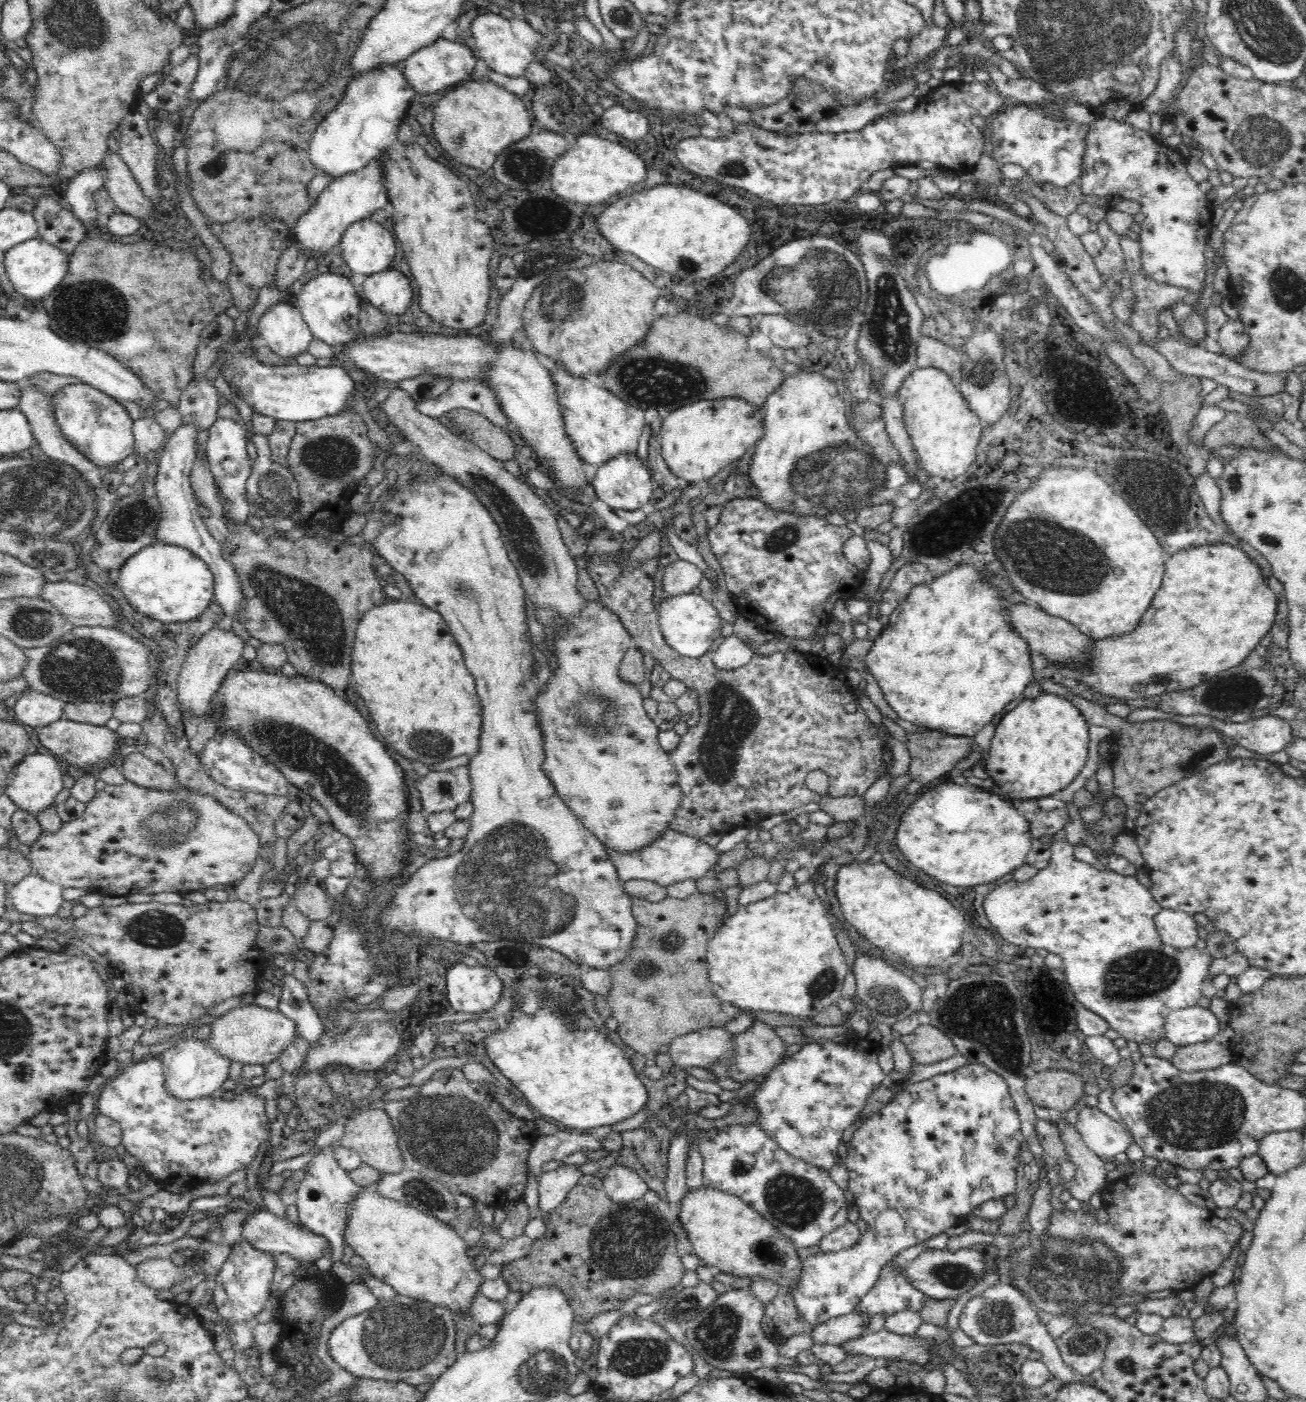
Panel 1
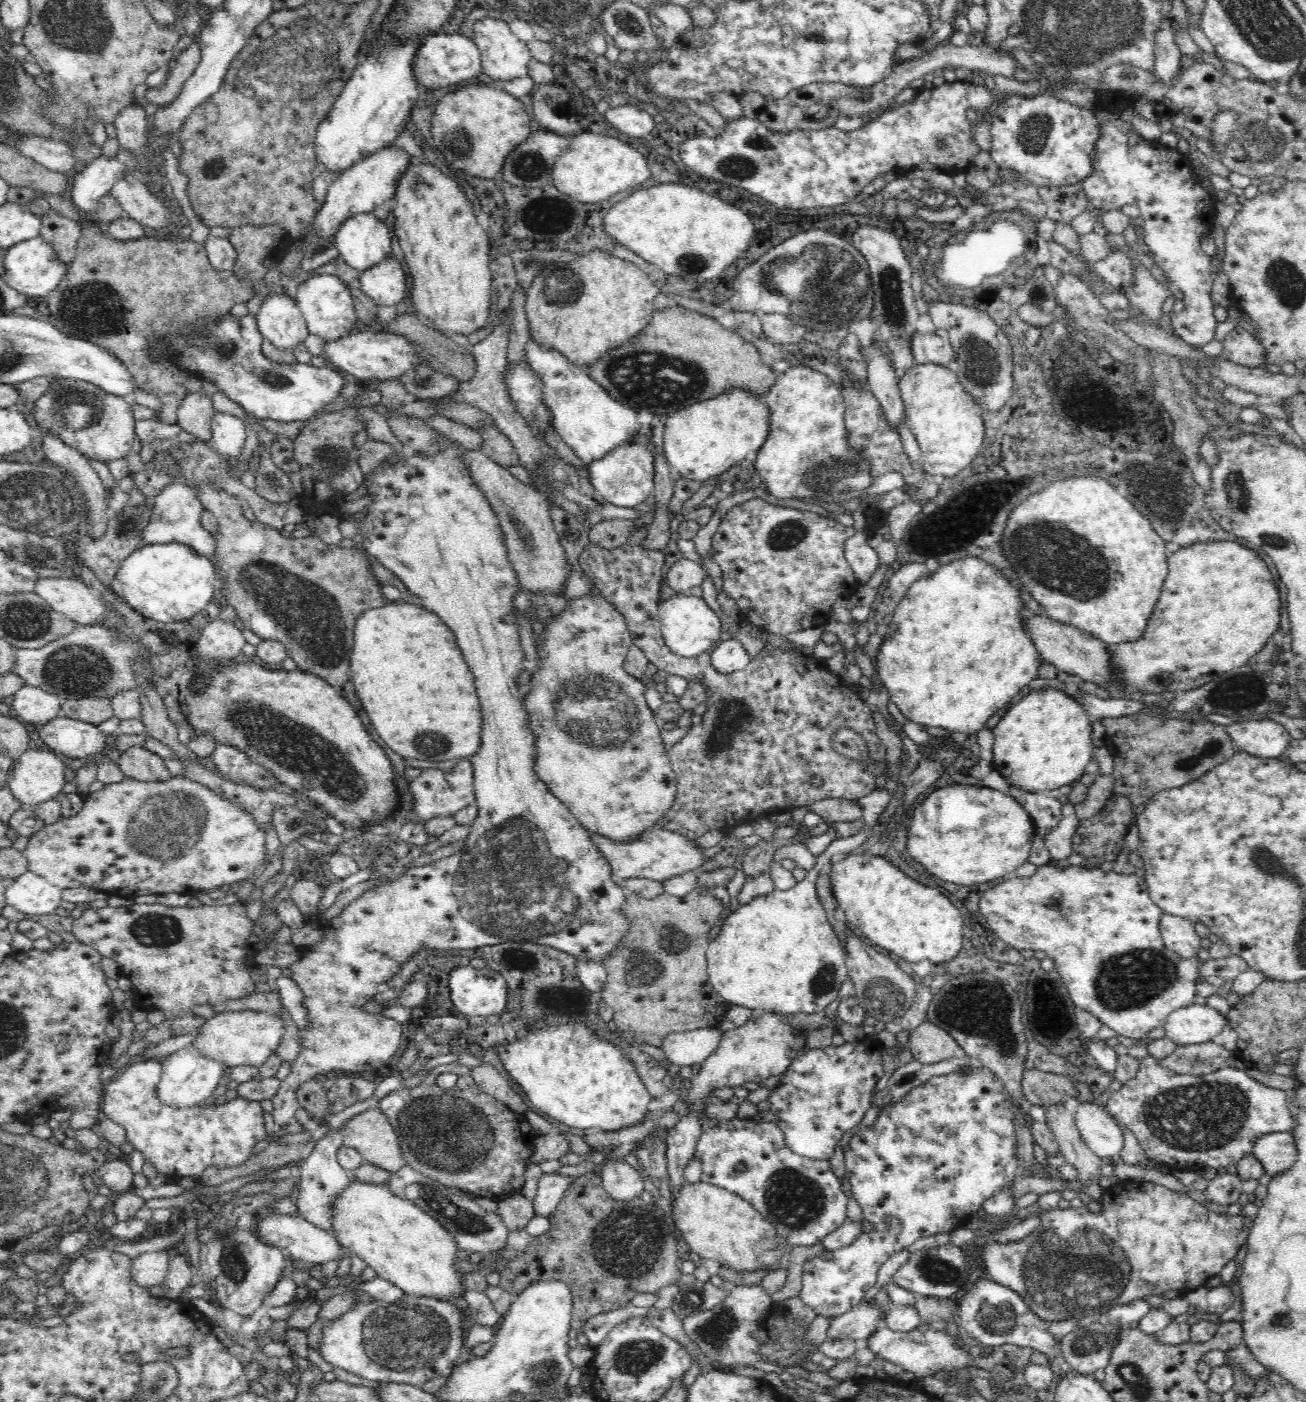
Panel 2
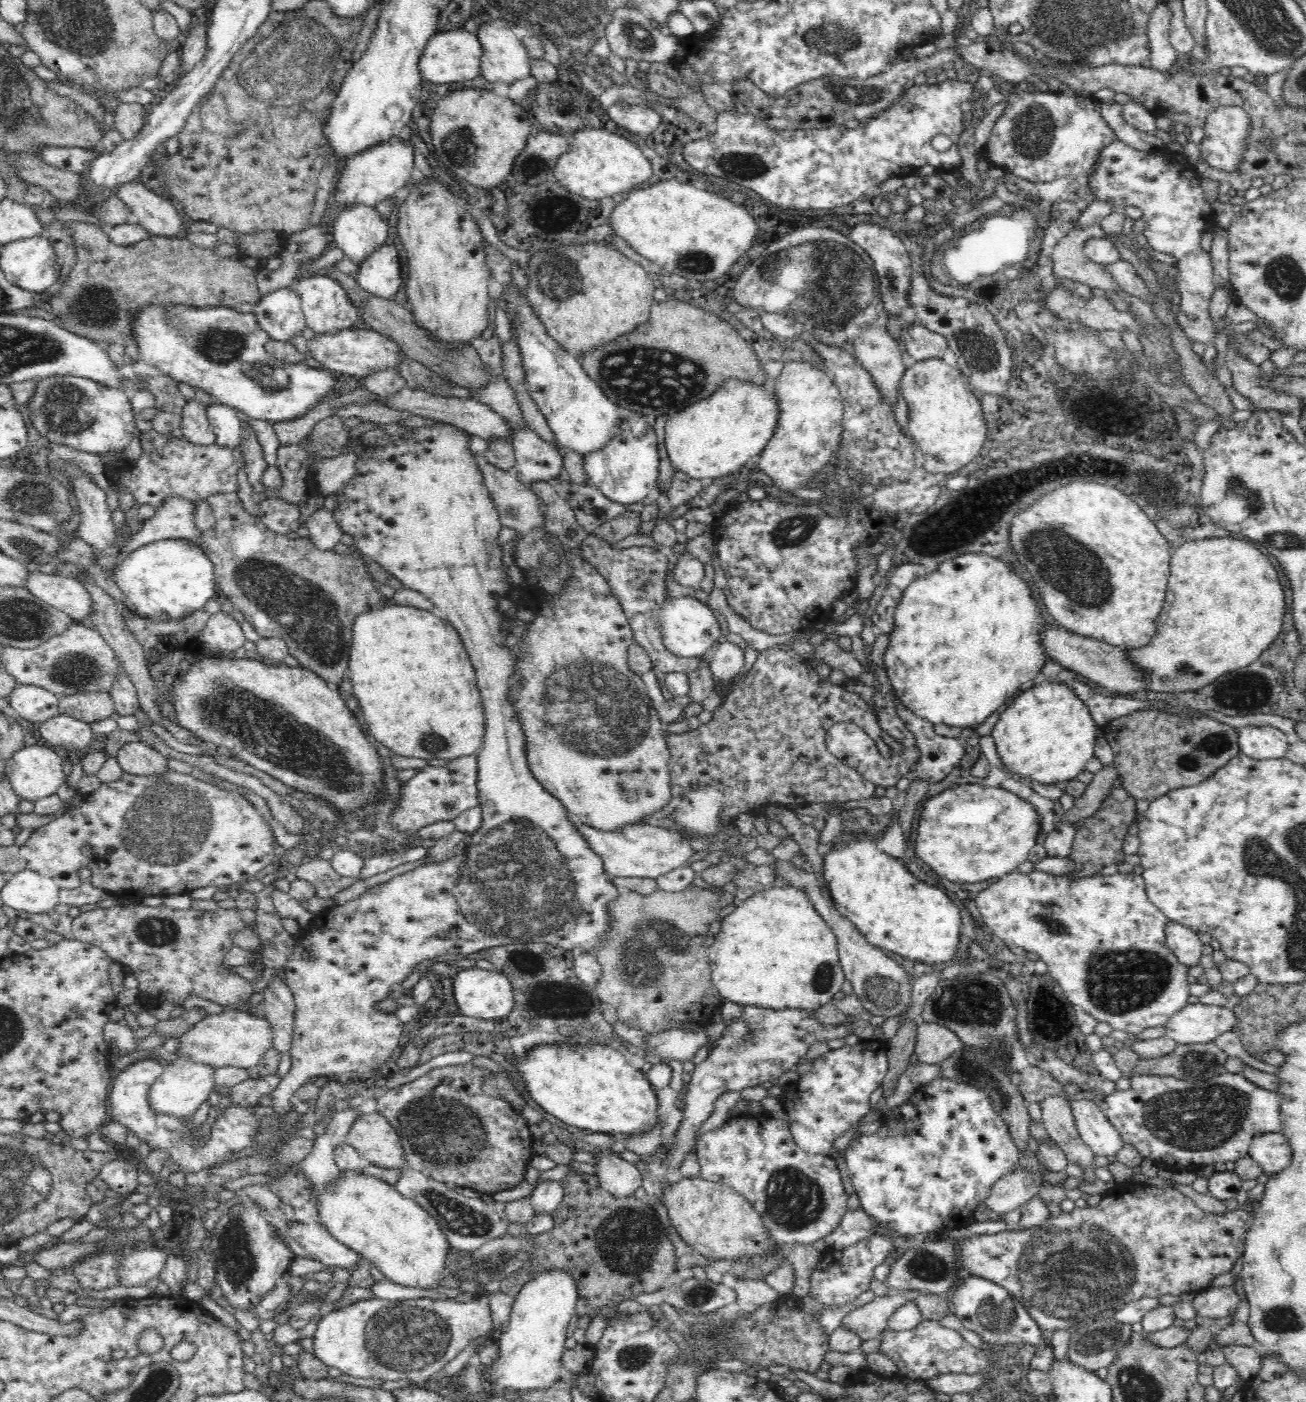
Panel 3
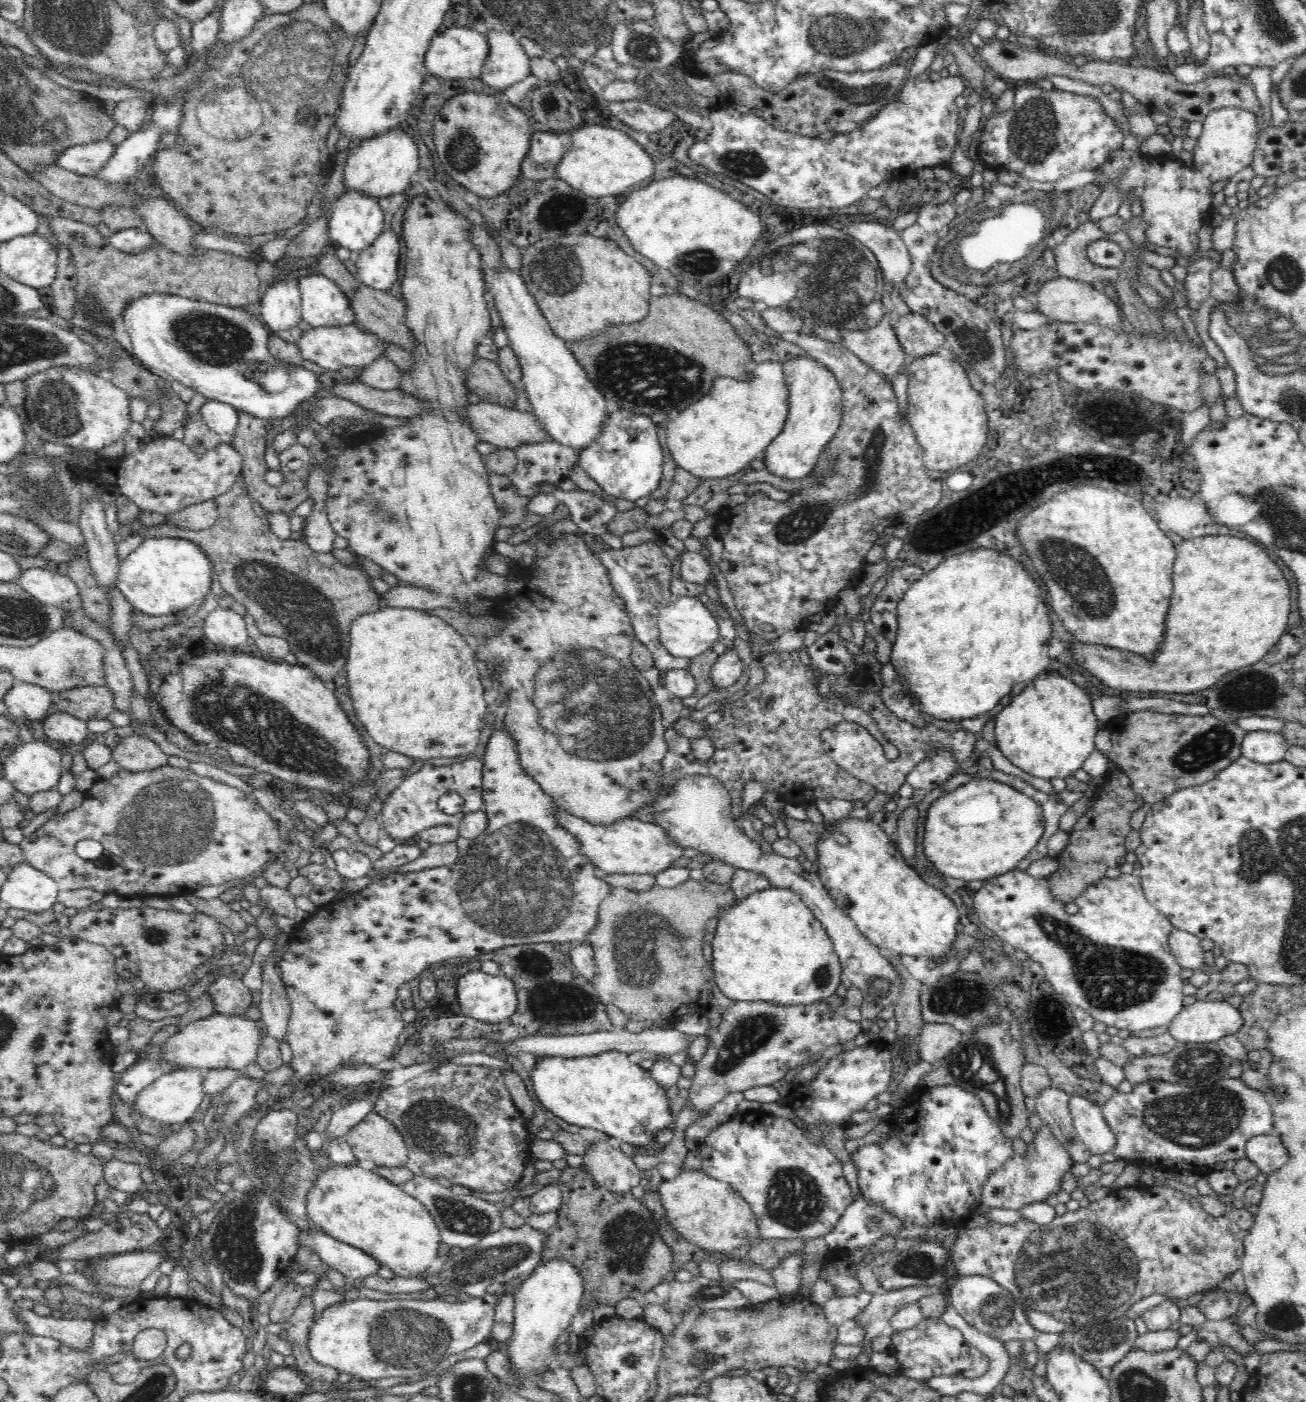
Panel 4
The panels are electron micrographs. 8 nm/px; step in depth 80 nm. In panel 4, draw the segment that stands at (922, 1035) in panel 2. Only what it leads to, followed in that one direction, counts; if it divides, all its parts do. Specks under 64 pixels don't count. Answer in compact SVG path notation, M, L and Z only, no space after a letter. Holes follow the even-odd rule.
M925 1023L918 1037L919 1058L936 1065L960 1045L961 1036L962 1033L952 1025Z

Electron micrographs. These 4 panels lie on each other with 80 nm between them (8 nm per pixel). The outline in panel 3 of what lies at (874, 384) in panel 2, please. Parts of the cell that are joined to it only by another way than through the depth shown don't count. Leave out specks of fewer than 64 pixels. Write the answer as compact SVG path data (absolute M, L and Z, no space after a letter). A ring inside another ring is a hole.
M885 326L872 327L861 335L853 336L852 347L856 360L871 374L883 401L895 407L898 400L898 384L909 365L909 362L904 360L904 351L900 349L898 342L891 338Z

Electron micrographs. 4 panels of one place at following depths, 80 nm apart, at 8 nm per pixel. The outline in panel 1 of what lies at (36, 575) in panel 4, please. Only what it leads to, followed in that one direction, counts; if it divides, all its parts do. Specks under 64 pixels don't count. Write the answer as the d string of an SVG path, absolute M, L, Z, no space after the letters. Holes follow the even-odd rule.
M68 580L46 582L40 596L58 608L74 627L115 628L116 614L102 594Z

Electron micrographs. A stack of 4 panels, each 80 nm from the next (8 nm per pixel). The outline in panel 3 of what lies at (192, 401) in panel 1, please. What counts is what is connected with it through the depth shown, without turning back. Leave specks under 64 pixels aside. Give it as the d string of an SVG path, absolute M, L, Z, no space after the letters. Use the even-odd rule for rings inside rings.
M187 400L181 412L181 431L188 442L208 446L214 444L216 437L206 413L208 405L195 400Z

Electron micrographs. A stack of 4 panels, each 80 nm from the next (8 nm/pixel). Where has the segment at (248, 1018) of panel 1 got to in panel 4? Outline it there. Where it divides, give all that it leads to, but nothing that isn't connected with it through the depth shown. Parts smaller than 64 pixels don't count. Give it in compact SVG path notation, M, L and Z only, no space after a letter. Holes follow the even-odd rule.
M212 1014L182 1027L160 1046L163 1058L173 1067L194 1067L199 1069L232 1068L244 1072L250 1062L256 1060L260 1042L267 1033L264 1025L243 1016Z

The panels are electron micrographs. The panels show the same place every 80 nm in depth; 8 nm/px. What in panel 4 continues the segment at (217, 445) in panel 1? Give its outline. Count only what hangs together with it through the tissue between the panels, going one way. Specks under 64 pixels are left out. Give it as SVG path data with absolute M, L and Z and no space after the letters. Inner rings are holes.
M209 399L200 410L202 419L206 421L210 429L218 433L221 443L231 445L232 438L236 434L236 426L238 426L238 414L237 408L230 404Z

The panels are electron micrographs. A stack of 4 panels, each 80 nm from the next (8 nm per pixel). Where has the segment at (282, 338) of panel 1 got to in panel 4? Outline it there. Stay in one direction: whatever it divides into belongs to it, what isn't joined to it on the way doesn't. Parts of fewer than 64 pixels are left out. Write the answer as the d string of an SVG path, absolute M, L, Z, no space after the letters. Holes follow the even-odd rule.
M291 275L286 281L269 286L261 295L256 313L273 334L294 328L302 319L299 275Z

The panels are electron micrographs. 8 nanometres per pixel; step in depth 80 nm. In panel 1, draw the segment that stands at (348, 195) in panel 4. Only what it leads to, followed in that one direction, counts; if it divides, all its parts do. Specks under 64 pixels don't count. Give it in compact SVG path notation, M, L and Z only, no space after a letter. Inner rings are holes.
M371 218L348 226L338 250L351 272L364 276L392 268L396 256L394 234Z

